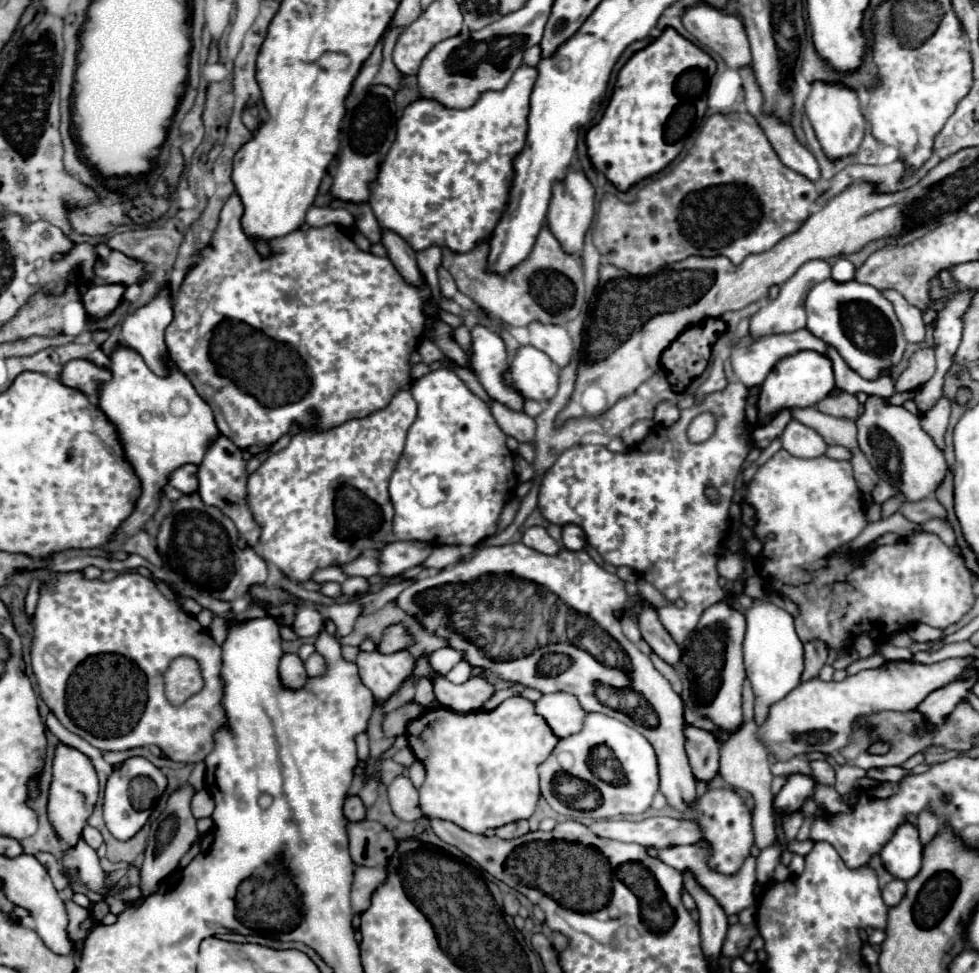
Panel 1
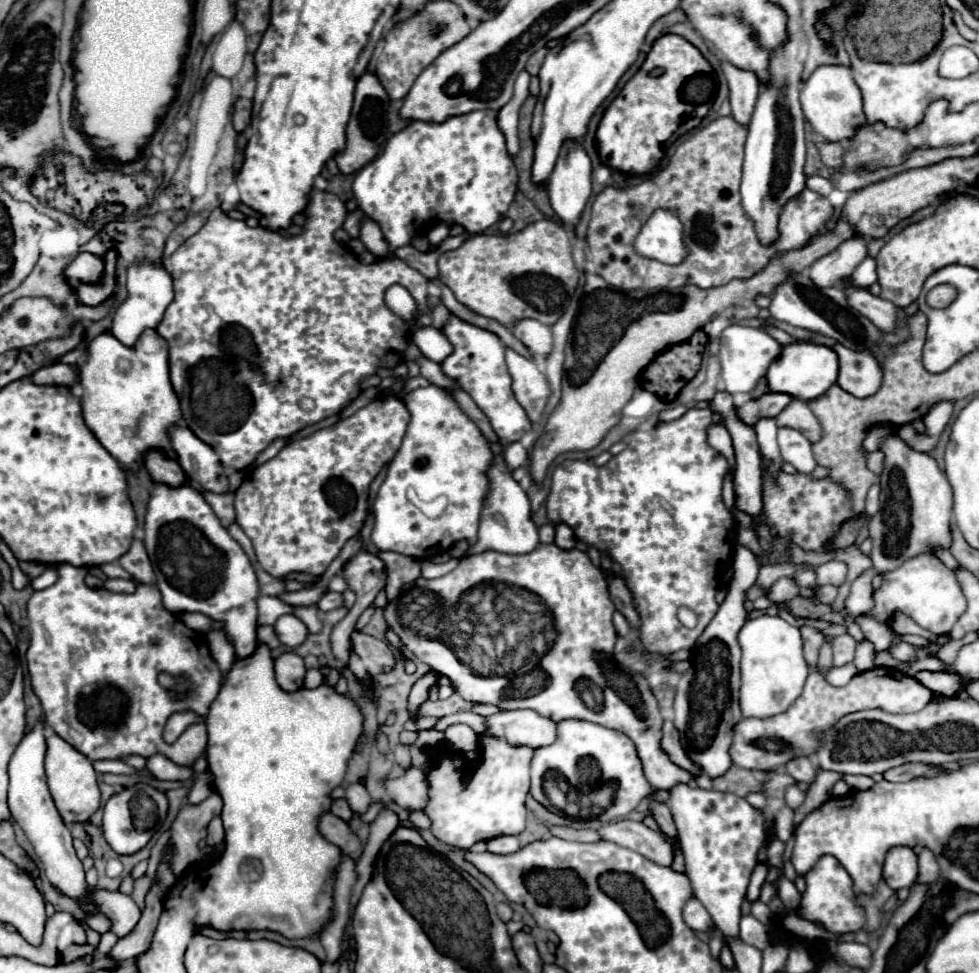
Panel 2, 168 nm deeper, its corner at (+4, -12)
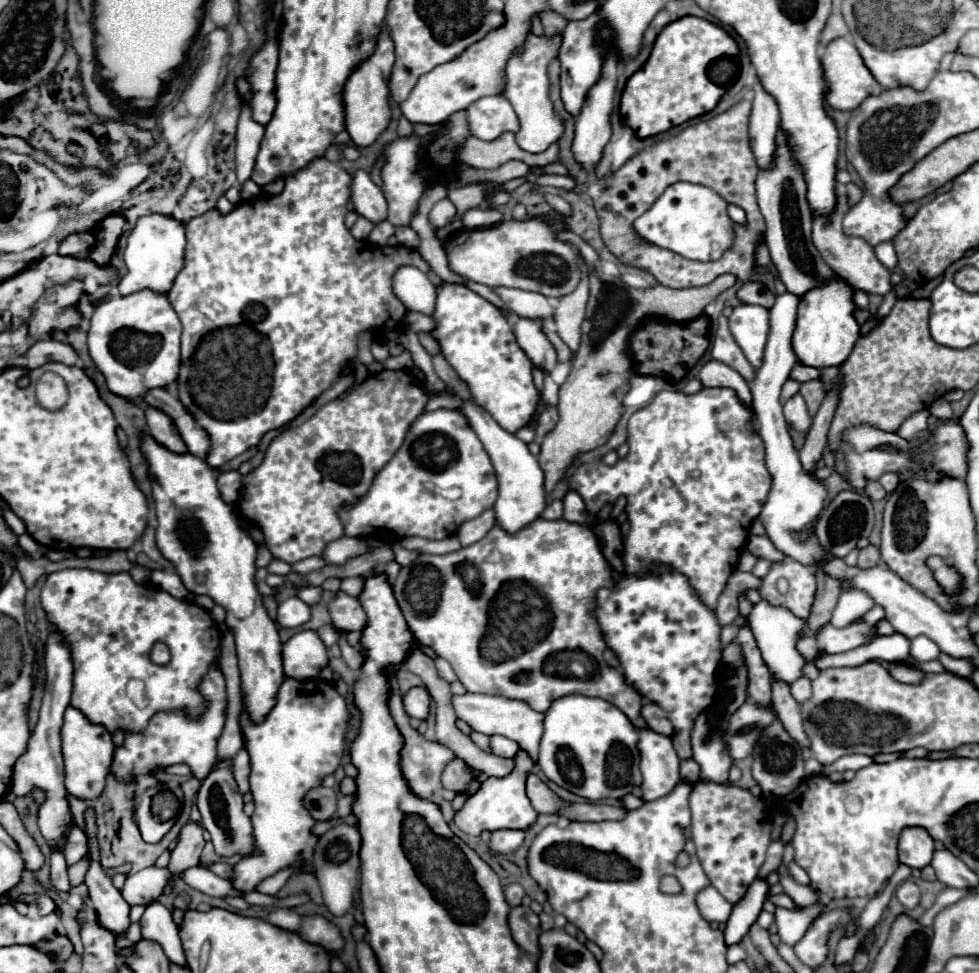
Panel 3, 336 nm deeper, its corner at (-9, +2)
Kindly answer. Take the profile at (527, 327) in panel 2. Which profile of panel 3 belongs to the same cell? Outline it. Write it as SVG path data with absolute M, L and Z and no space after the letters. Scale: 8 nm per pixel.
M494 289L494 293L506 303L506 307L518 317L548 321L554 317L554 309L540 293L528 293L522 289Z

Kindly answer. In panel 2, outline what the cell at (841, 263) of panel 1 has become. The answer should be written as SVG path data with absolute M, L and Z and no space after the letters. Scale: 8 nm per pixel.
M867 257L863 259L863 263L853 271L851 275L853 283L859 285L859 287L869 287L877 281L877 263L873 257Z

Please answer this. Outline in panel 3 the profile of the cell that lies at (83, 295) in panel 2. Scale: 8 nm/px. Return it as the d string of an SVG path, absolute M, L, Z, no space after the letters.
M110 215L104 221L98 223L94 237L96 237L96 245L90 251L90 259L100 265L100 267L108 267L110 259L118 247L118 239L124 231L124 217L122 215Z

